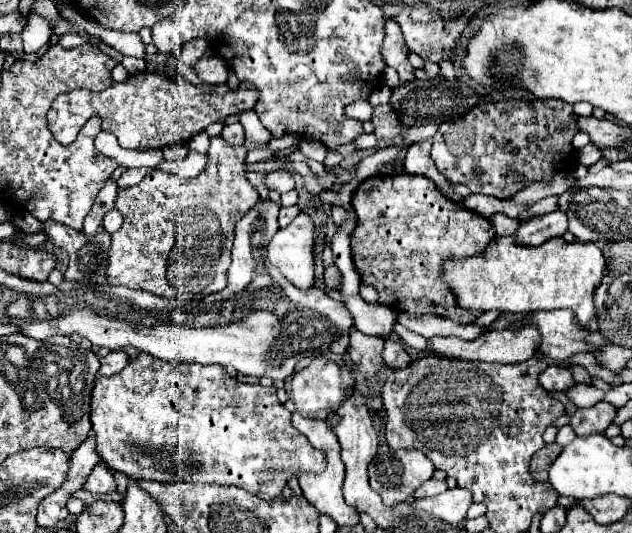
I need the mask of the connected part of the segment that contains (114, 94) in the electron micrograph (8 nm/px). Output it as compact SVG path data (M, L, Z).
M141 71L141 73L129 75L127 81L123 81L123 83L113 83L109 89L105 89L101 93L87 95L87 89L73 89L69 93L57 95L47 113L47 123L49 123L49 131L53 133L55 141L69 145L75 141L75 137L81 131L81 127L85 125L85 121L91 115L99 115L103 119L103 131L115 133L121 147L125 147L125 149L163 149L167 145L187 145L193 135L205 131L211 123L223 121L227 115L233 115L233 113L251 111L255 107L255 103L257 103L257 87L255 85L241 83L237 89L229 89L229 85L225 83L225 85L211 87L211 91L205 91L203 87L189 83L181 75L173 75L173 79L169 79L161 73Z

